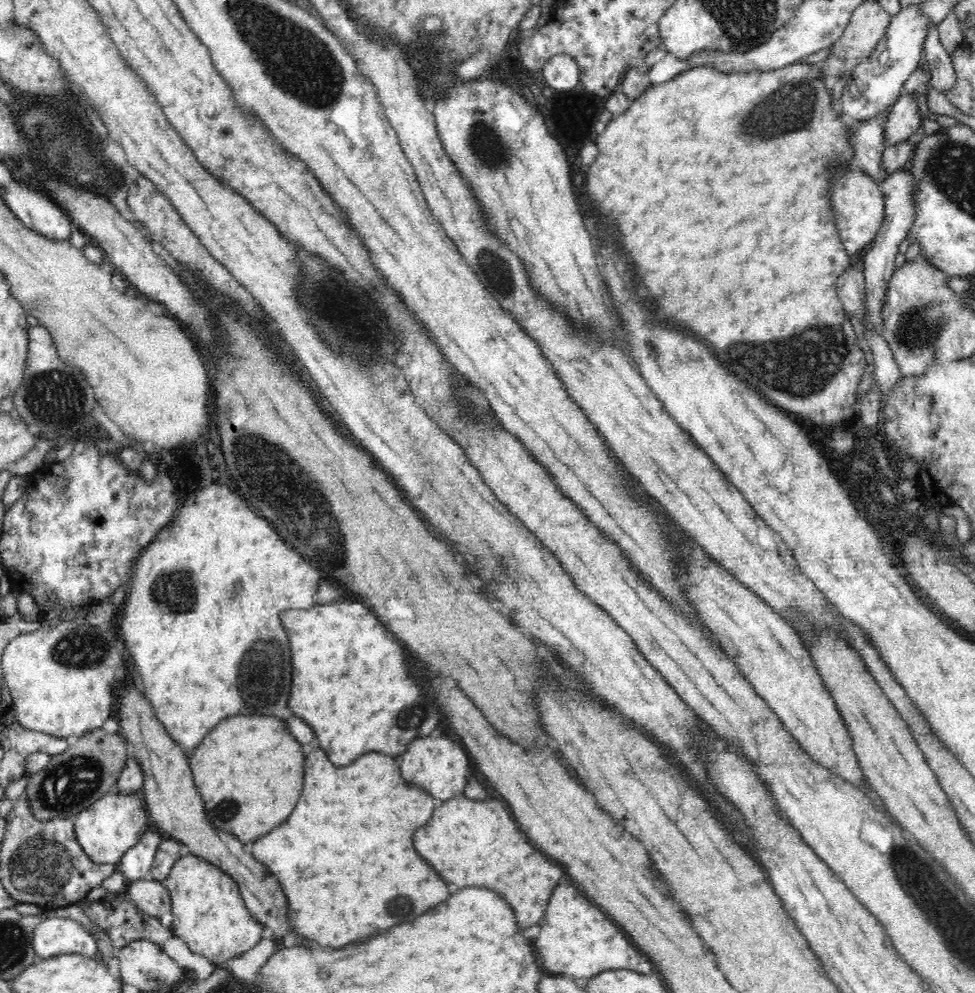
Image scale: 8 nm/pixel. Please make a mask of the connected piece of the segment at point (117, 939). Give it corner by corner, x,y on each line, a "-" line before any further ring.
84,899
79,901
78,904
80,904
80,907
94,924
107,932
113,942
113,948
121,949
124,945
136,939
148,939
162,947
164,944
168,944
168,940
174,938
174,931
172,931
171,927
162,926
159,918
144,914
136,905
129,901
105,902
100,900
89,902

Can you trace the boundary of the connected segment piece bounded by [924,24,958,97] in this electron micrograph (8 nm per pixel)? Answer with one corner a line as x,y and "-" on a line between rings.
934,24
928,34
928,40
924,42
924,53
928,71
932,74
929,82
936,92
946,97
958,85
958,76
938,34
938,24

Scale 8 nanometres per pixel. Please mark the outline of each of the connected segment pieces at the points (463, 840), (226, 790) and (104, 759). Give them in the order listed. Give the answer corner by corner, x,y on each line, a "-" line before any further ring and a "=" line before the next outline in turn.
452,798
434,810
432,820
416,832
414,842
420,854
440,870
448,884
456,884
460,888
488,886
490,890
500,890
500,894
512,902
522,930
544,918
552,892
564,874
560,866
528,842
510,808
502,800
482,802
=
232,716
222,720
192,752
190,766
194,770
196,786
206,802
208,818
226,832
236,834
244,844
252,842
272,828
284,824
294,810
304,784
304,750
290,734
288,724
276,716
=
97,728
78,737
78,741
64,752
51,755
42,772
29,776
26,793
32,801
32,811
37,819
75,818
92,806
99,798
118,791
118,780
124,764
128,741
122,733
106,732

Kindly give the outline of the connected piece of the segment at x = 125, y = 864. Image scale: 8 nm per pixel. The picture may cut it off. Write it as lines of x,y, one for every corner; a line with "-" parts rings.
148,831
138,844
129,848
116,864
124,878
133,881
149,878
158,845
162,841
160,832

